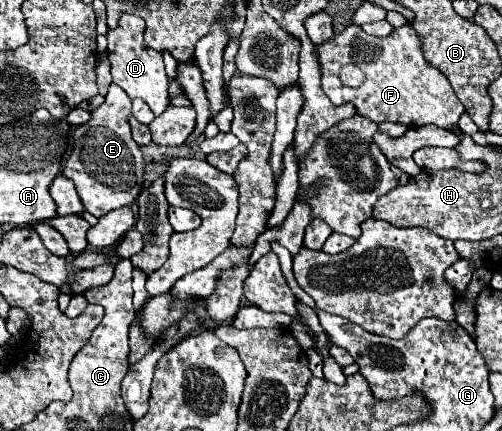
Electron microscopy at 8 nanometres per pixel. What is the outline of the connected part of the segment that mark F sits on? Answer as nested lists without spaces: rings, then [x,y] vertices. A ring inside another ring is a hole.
[[[409,24],[399,30],[393,30],[385,38],[369,36],[359,26],[347,26],[341,34],[317,46],[317,56],[323,72],[321,86],[329,100],[333,104],[351,102],[361,116],[373,122],[403,122],[409,128],[435,124],[439,128],[451,130],[465,112],[449,80],[437,68],[429,66],[423,58],[421,42]],[[341,60],[349,60],[363,68],[367,80],[357,90],[341,86]]]

